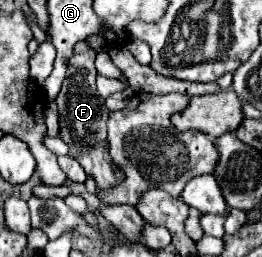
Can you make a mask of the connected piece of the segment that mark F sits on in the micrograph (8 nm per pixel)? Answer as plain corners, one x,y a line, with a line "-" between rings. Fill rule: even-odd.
78,42
72,50
68,60
66,80
56,98
58,112
60,112
60,138
70,146
70,156
80,160
84,170
94,176
98,188
116,186
124,174
112,164
108,156
108,140
106,140
106,122
108,122
108,108
104,106
104,98
96,92
96,68
94,68
96,52
86,44

